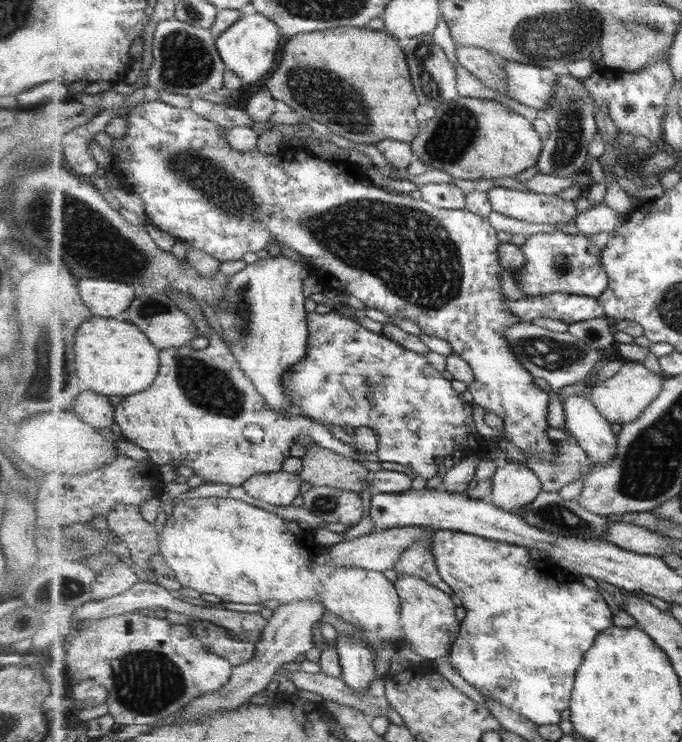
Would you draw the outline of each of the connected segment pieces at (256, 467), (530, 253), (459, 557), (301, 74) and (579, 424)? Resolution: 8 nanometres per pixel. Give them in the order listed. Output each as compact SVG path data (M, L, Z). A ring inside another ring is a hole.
M209 326L209 344L204 349L195 350L191 345L173 347L170 349L160 349L160 373L157 375L155 384L151 385L149 390L145 392L132 394L131 396L124 397L124 399L116 406L115 410L115 423L120 427L122 431L122 437L129 440L131 443L144 449L151 460L155 465L160 464L169 464L172 467L177 466L189 466L199 476L205 483L213 484L229 484L231 486L243 486L249 478L255 476L256 474L263 473L276 473L283 470L283 462L292 456L291 448L295 445L295 439L297 436L311 436L314 440L314 443L328 448L337 454L342 454L343 456L356 459L359 456L362 460L364 459L364 452L361 452L359 449L351 448L351 445L341 442L339 438L335 438L333 433L328 426L324 424L317 423L317 421L311 419L310 417L300 415L300 414L277 414L273 412L271 407L266 403L266 400L263 398L263 395L257 390L253 381L250 380L248 374L240 367L236 356L233 354L230 346L227 343L223 343L220 336L213 331Z
M561 231L554 232L553 234L535 234L526 238L524 245L520 248L525 256L525 261L519 269L512 272L515 272L517 275L517 286L520 286L519 288L524 294L524 298L539 295L547 296L554 292L599 298L608 289L610 278L607 270L601 264L604 249L595 245L585 234L579 233L578 235L574 235Z
M437 530L434 533L432 551L436 557L436 567L440 571L443 580L454 590L454 594L462 601L462 606L467 608L467 614L461 622L460 636L453 644L449 661L455 672L459 674L472 687L479 690L484 697L498 700L507 708L512 708L532 720L537 725L557 725L563 718L561 712L570 707L574 686L576 685L576 673L584 664L585 654L595 645L597 638L605 630L613 626L613 612L605 598L589 581L578 581L562 567L554 564L550 559L533 559L529 554L529 547L517 546L510 542L501 542L483 538L481 535L469 534L459 530Z
M344 26L298 34L285 43L277 66L263 83L277 100L287 104L298 115L325 124L329 131L353 143L376 146L391 138L411 144L420 134L422 124L415 116L415 108L421 103L412 83L408 55L399 44L400 39L395 35L369 27Z
M568 396L564 399L563 411L567 428L594 462L609 462L617 456L618 434L589 396Z

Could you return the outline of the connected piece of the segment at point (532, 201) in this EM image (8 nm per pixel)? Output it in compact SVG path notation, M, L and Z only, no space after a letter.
M503 186L492 187L487 195L494 212L525 222L560 225L574 223L581 214L573 201L561 200L558 195L522 192Z

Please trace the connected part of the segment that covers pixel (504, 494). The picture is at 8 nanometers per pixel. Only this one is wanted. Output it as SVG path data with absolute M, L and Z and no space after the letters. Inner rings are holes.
M510 460L506 465L499 463L491 479L492 491L487 499L495 506L511 512L517 512L526 504L532 503L541 494L543 488L543 483L534 470L531 470L526 464L519 464L519 462L512 462Z

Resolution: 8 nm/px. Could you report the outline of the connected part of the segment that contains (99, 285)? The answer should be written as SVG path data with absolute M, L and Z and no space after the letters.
M81 278L78 287L85 304L95 316L120 318L135 298L135 286L112 279Z

